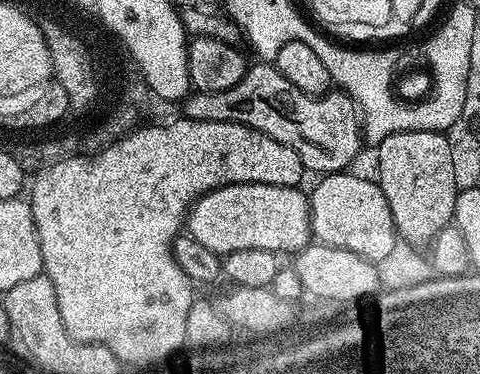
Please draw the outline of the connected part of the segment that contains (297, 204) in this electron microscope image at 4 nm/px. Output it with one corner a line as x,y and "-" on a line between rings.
229,184
223,188
217,188
211,192
205,192
202,197
194,201
188,213
188,234
192,238
196,238
196,242
200,242
203,246
208,246
208,250
219,254
235,252
236,250
272,250
279,254
297,254
311,243
312,233
310,231
310,202
307,193
301,187
285,188
284,186
276,186
275,184

